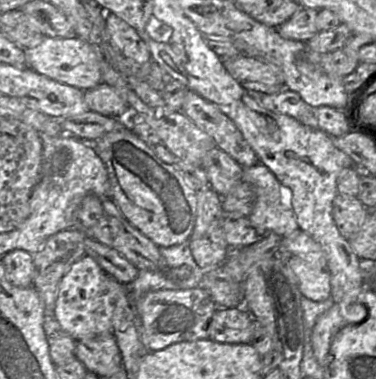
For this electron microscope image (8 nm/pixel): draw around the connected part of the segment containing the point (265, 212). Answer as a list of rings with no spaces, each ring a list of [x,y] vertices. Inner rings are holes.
[[[264,164],[245,168],[242,181],[250,184],[256,194],[254,209],[249,216],[255,227],[281,237],[299,229],[291,207],[291,191],[282,186]]]

